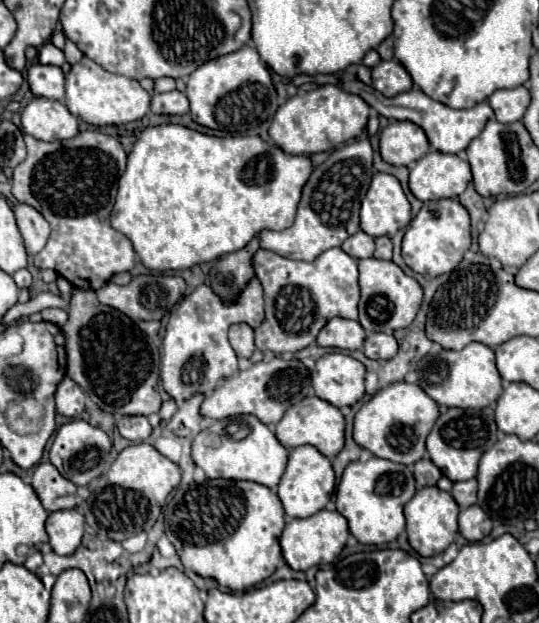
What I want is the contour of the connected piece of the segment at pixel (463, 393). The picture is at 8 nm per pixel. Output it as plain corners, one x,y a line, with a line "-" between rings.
470,343
460,351
440,351
438,355
426,355
416,365
418,385
438,405
462,407
462,409
484,409
492,405
502,393
502,377
496,369
494,353
482,343

